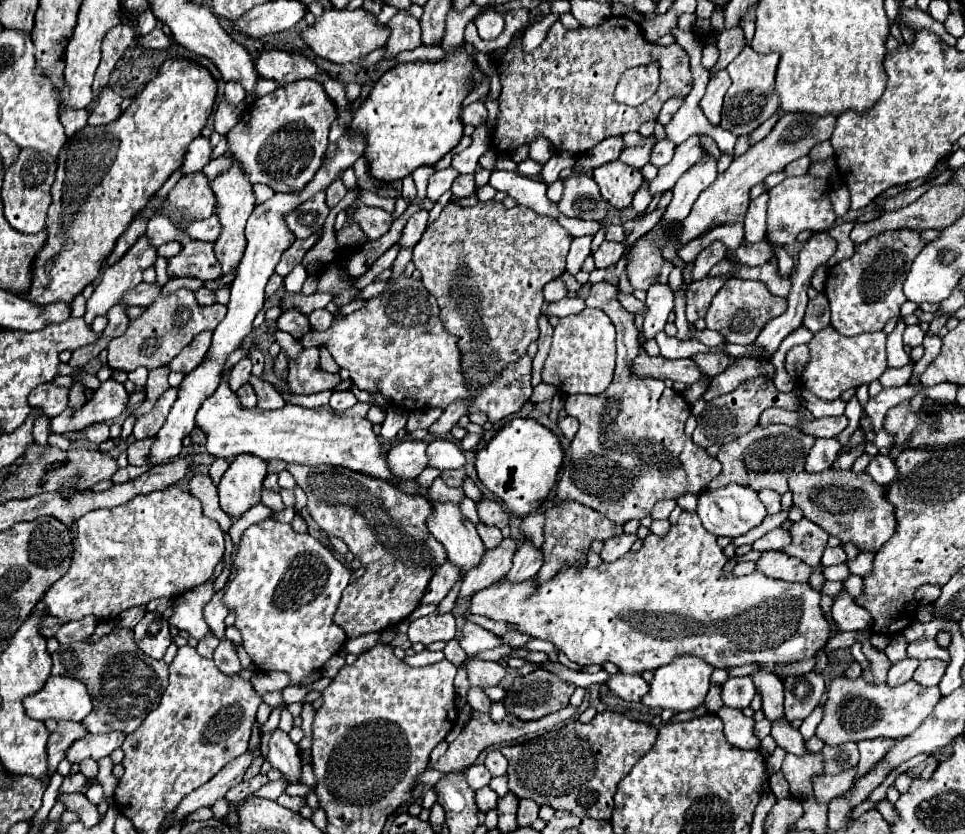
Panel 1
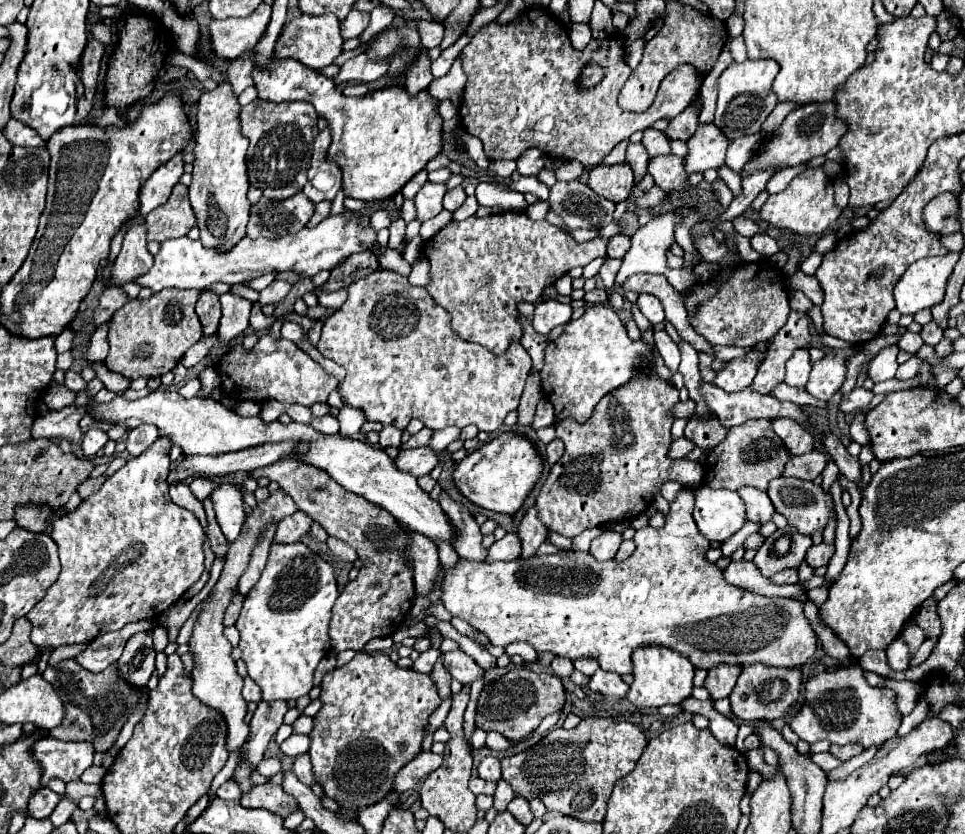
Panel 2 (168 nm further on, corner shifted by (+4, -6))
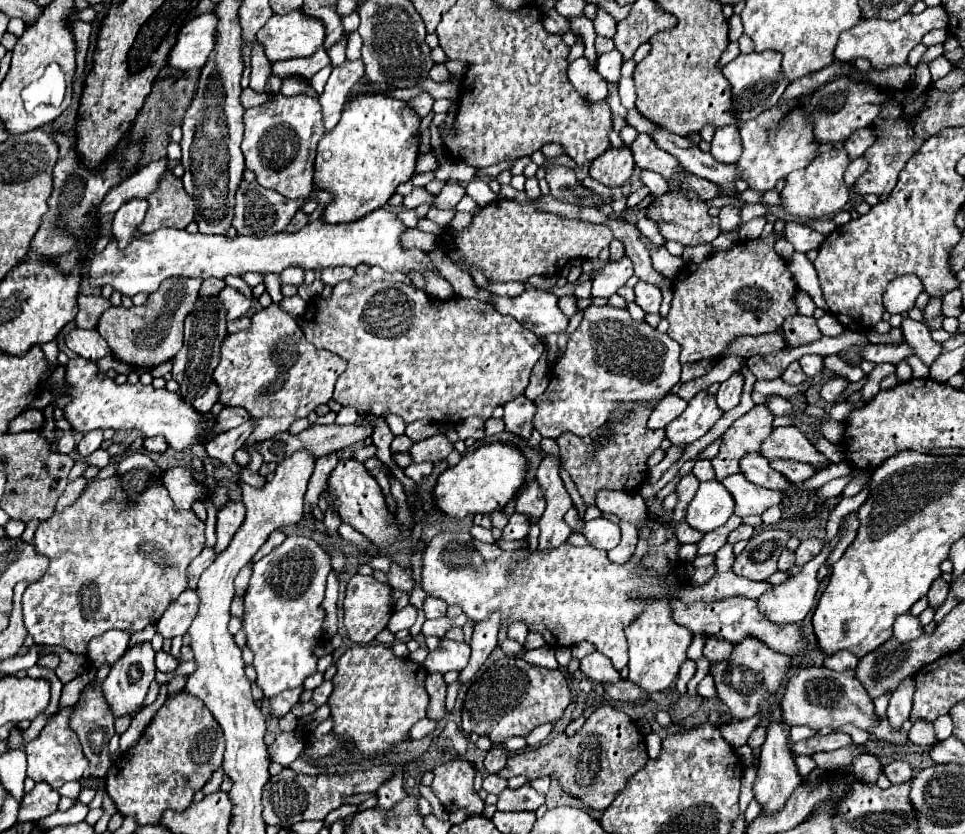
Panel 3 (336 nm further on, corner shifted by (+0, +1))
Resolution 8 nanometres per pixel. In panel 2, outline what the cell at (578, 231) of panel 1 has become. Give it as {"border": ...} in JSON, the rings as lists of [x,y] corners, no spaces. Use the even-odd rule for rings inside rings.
{"border":[[[538,200],[536,203],[528,205],[528,209],[526,209],[526,215],[528,215],[530,219],[536,219],[536,221],[540,221],[540,219],[544,219],[544,217],[546,217],[546,211],[548,211],[548,203],[546,203],[546,201]]]}

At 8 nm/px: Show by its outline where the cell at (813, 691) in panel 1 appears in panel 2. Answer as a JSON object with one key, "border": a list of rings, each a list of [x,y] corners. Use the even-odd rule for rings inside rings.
{"border":[[[762,663],[742,665],[742,673],[736,681],[736,687],[730,693],[730,709],[732,713],[750,723],[758,719],[778,719],[788,713],[788,709],[798,701],[802,685],[802,673],[798,669],[778,669]]]}

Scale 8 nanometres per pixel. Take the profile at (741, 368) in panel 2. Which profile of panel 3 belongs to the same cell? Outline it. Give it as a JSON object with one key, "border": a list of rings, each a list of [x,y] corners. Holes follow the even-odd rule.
{"border":[[[734,372],[726,382],[720,384],[720,390],[716,394],[718,398],[718,406],[726,412],[732,410],[734,406],[738,406],[740,402],[740,394],[742,394],[742,386],[744,386],[744,376],[742,372]]]}

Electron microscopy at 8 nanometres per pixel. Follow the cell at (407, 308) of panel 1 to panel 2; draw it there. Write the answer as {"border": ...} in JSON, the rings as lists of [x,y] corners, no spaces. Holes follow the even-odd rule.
{"border":[[[376,271],[358,279],[348,289],[344,305],[324,323],[316,349],[346,369],[346,379],[338,387],[344,405],[364,411],[366,421],[380,421],[396,429],[406,429],[412,419],[420,419],[430,429],[448,425],[476,425],[480,431],[496,431],[504,417],[520,403],[532,359],[518,343],[510,343],[504,355],[494,355],[478,343],[460,339],[450,327],[450,313],[434,303],[426,289],[414,287],[394,271]]]}

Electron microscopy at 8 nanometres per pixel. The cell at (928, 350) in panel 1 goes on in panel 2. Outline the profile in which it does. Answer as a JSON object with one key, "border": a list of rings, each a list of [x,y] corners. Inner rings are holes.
{"border":[[[930,321],[930,323],[926,323],[926,325],[922,327],[920,335],[922,335],[924,343],[928,343],[928,345],[938,345],[940,339],[944,337],[944,331],[938,327],[936,321]]]}

